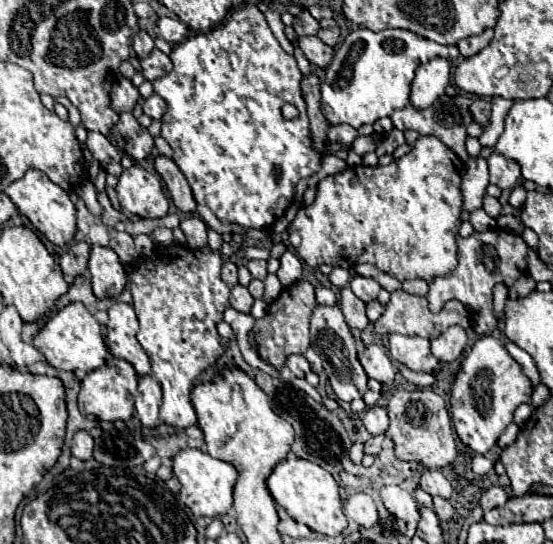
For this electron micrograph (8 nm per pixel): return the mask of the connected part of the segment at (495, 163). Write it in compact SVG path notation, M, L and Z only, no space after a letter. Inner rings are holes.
M491 153L487 163L489 163L489 175L491 175L493 185L497 185L499 189L513 189L517 185L521 171L515 161L511 161L499 153Z

